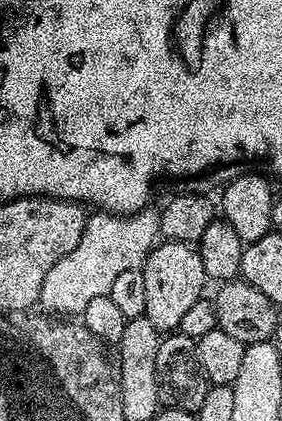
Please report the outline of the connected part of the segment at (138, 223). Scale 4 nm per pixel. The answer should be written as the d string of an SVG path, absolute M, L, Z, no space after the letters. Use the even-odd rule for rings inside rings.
M144 207L138 213L128 215L90 212L85 222L83 239L79 239L79 247L75 247L71 255L63 255L63 259L59 259L59 263L47 271L47 279L43 279L40 308L45 308L49 315L84 314L91 299L109 295L115 278L122 271L144 266L149 252L158 244L160 232L161 214L156 208L153 210L153 207Z

